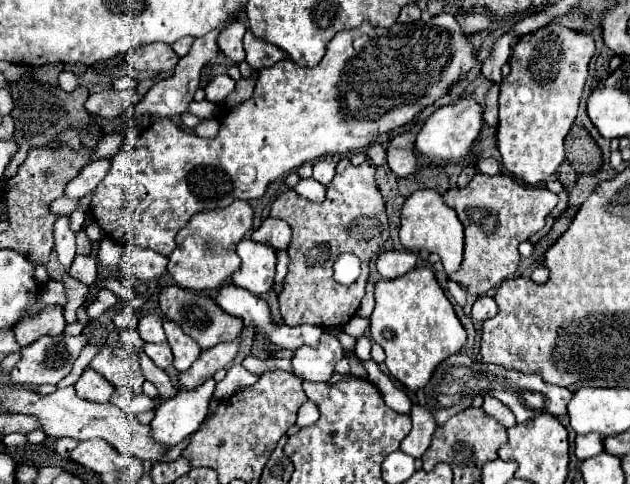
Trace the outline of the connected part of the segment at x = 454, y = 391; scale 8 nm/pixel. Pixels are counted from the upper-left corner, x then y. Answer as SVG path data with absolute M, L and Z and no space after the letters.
M463 352L447 356L435 368L431 380L425 386L425 394L427 394L427 408L435 412L437 424L445 424L449 416L453 416L455 412L461 412L461 408L469 408L473 396L487 396L487 394L495 396L497 400L501 400L513 410L517 422L535 418L539 412L549 412L553 416L567 414L565 412L567 400L571 400L571 392L567 388L547 384L541 380L539 374L525 374L525 372L511 370L511 368L497 366L497 364L475 362Z

